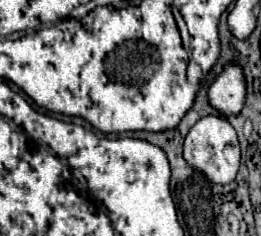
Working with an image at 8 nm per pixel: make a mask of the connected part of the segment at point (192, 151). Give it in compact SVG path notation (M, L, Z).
M206 116L198 120L186 136L184 142L184 158L198 170L202 170L212 182L228 184L236 178L240 166L240 144L236 130L222 116Z

